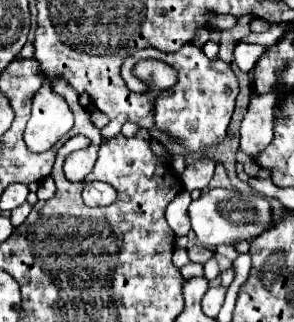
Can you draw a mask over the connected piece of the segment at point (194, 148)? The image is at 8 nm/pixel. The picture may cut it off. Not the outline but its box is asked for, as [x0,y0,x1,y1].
[122,44,238,152]

